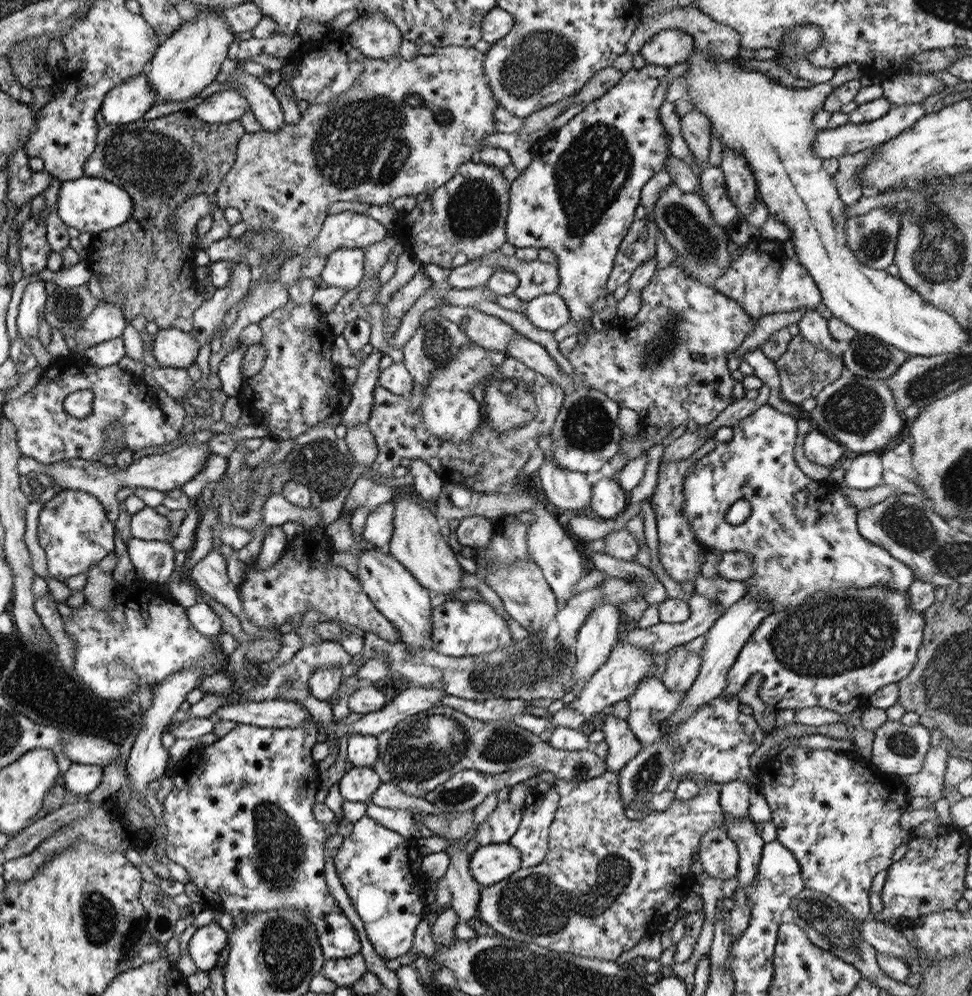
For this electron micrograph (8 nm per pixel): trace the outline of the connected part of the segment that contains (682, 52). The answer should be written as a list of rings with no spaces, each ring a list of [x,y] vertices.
[[[668,28],[655,33],[639,50],[647,65],[669,67],[683,62],[694,48],[694,38],[683,29]]]

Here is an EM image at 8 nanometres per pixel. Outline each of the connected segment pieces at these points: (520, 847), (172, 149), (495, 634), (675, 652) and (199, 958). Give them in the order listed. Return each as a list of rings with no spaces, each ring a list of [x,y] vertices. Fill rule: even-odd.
[[[541,781],[527,789],[519,827],[508,841],[520,854],[521,868],[535,866],[543,860],[547,850],[548,827],[557,805],[558,796],[553,784]]]
[[[186,110],[171,112],[153,120],[139,119],[129,124],[106,124],[98,128],[93,152],[83,163],[83,176],[118,184],[131,196],[137,210],[133,210],[127,222],[119,227],[93,235],[85,261],[91,274],[97,277],[104,294],[112,296],[117,293],[124,296],[121,298],[123,304],[117,307],[123,311],[125,322],[141,314],[147,322],[154,322],[158,329],[191,330],[193,312],[202,303],[194,280],[194,251],[197,248],[179,248],[170,219],[174,210],[181,207],[189,197],[214,194],[223,176],[235,162],[237,142],[243,134],[245,130],[237,120],[209,124]]]
[[[443,600],[430,610],[431,634],[430,647],[437,653],[455,657],[479,656],[503,648],[513,641],[509,634],[508,624],[487,602],[465,601],[452,602]]]
[[[683,645],[673,647],[665,658],[661,683],[672,692],[685,692],[698,674],[701,657],[697,652],[688,652]]]
[[[217,922],[196,928],[187,944],[189,958],[198,971],[208,973],[216,967],[217,956],[228,942],[229,932]]]

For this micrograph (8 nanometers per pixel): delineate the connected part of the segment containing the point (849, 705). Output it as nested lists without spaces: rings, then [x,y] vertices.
[[[879,584],[879,586],[867,586],[867,588],[829,590],[829,592],[817,590],[813,596],[807,596],[807,602],[803,605],[795,606],[795,608],[785,610],[785,612],[775,612],[775,614],[769,614],[769,616],[762,618],[761,622],[759,622],[759,626],[751,632],[749,640],[739,648],[739,654],[735,656],[735,662],[727,668],[727,676],[725,676],[725,679],[727,679],[727,687],[723,690],[721,696],[724,696],[724,698],[735,698],[738,690],[746,687],[748,683],[755,681],[758,698],[767,707],[772,707],[775,711],[789,708],[789,710],[794,712],[795,710],[814,708],[817,706],[818,708],[831,710],[839,715],[850,713],[855,708],[863,708],[866,706],[866,701],[876,690],[891,683],[897,684],[903,677],[911,672],[911,667],[914,666],[916,661],[917,648],[919,648],[921,644],[923,627],[923,616],[921,613],[911,610],[911,604],[909,604],[909,600],[907,600],[906,592],[887,590],[887,588],[881,588],[881,584]]]

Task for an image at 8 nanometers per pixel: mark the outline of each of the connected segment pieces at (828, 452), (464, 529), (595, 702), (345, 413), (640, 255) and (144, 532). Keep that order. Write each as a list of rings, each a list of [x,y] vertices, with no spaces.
[[[810,430],[803,436],[803,456],[809,462],[821,466],[830,466],[843,456],[843,446],[823,436],[819,430]]]
[[[467,516],[459,520],[455,532],[461,547],[485,548],[491,542],[494,520],[482,516]]]
[[[633,644],[613,646],[607,660],[589,677],[589,681],[577,694],[575,700],[565,706],[573,707],[578,714],[589,718],[597,712],[606,710],[613,703],[627,699],[627,696],[633,693],[641,679],[652,676],[649,666],[653,663],[653,656],[651,652],[647,652],[639,646],[633,646]]]
[[[373,349],[356,369],[356,379],[349,386],[349,404],[338,411],[341,418],[340,424],[344,425],[345,428],[369,418],[369,411],[373,408],[372,394],[378,389],[379,361],[381,358],[381,350]]]
[[[647,219],[635,220],[631,224],[627,235],[620,241],[604,293],[611,293],[618,286],[627,283],[638,266],[654,255],[654,237],[657,231],[654,224]]]
[[[145,506],[138,512],[131,514],[129,531],[132,537],[141,541],[167,541],[173,538],[170,525],[163,515],[155,508]]]

